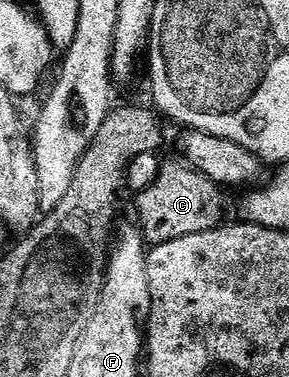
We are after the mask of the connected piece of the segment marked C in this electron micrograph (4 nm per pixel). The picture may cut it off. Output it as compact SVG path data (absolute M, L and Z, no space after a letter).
M164 161L155 181L145 188L136 201L136 213L145 242L155 247L174 243L174 239L186 239L195 233L207 233L217 228L224 217L224 197L221 186L203 177L191 165L176 161Z

